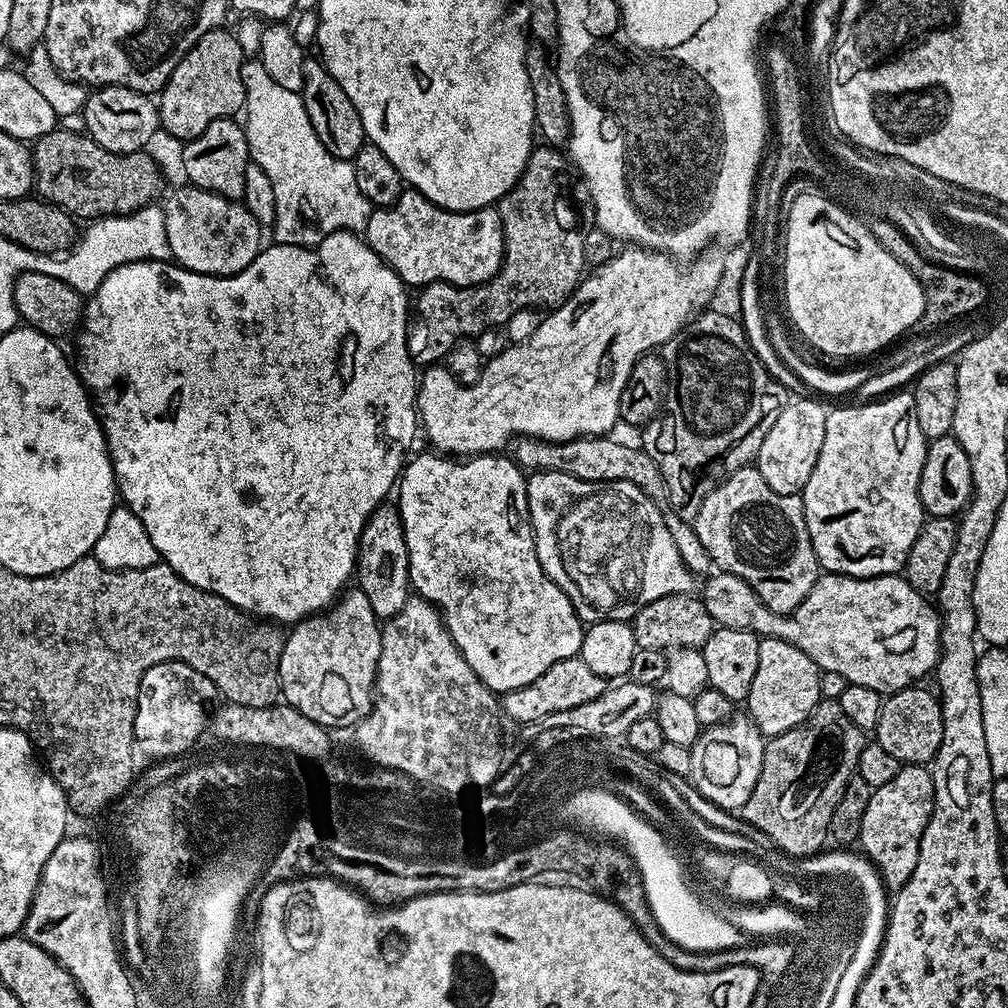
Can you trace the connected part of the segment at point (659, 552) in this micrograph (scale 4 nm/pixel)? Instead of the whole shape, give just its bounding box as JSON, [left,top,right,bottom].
[527,471,694,621]

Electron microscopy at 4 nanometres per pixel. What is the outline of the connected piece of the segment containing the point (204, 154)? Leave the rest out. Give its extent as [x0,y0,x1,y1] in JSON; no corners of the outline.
[182,118,249,200]

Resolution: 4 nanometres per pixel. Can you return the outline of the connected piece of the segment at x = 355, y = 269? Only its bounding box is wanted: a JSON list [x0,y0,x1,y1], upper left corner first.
[74,232,418,626]

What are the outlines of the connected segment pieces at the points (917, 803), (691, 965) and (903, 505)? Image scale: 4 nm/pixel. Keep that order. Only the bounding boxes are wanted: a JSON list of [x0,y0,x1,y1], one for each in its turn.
[[858,764,934,890],[600,846,789,982],[802,390,929,580]]

